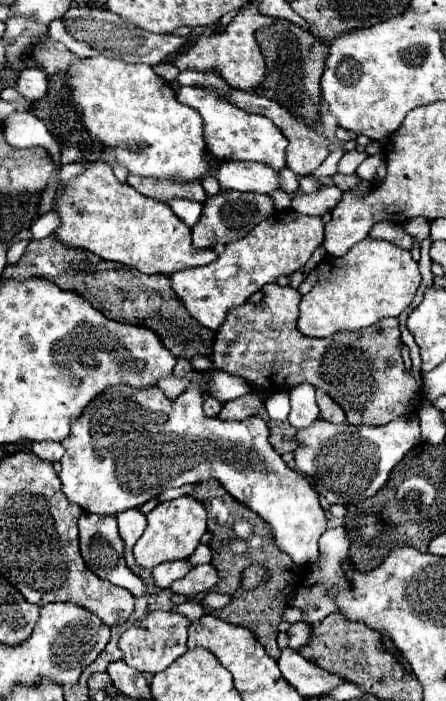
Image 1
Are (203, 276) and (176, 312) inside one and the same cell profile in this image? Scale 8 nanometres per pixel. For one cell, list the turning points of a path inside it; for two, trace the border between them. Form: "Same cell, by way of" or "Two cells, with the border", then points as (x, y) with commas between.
Two cells, with the border (171, 287), (171, 290), (174, 290), (175, 296), (178, 296), (178, 299), (186, 306), (187, 312), (190, 312), (191, 316), (195, 317), (195, 320)

